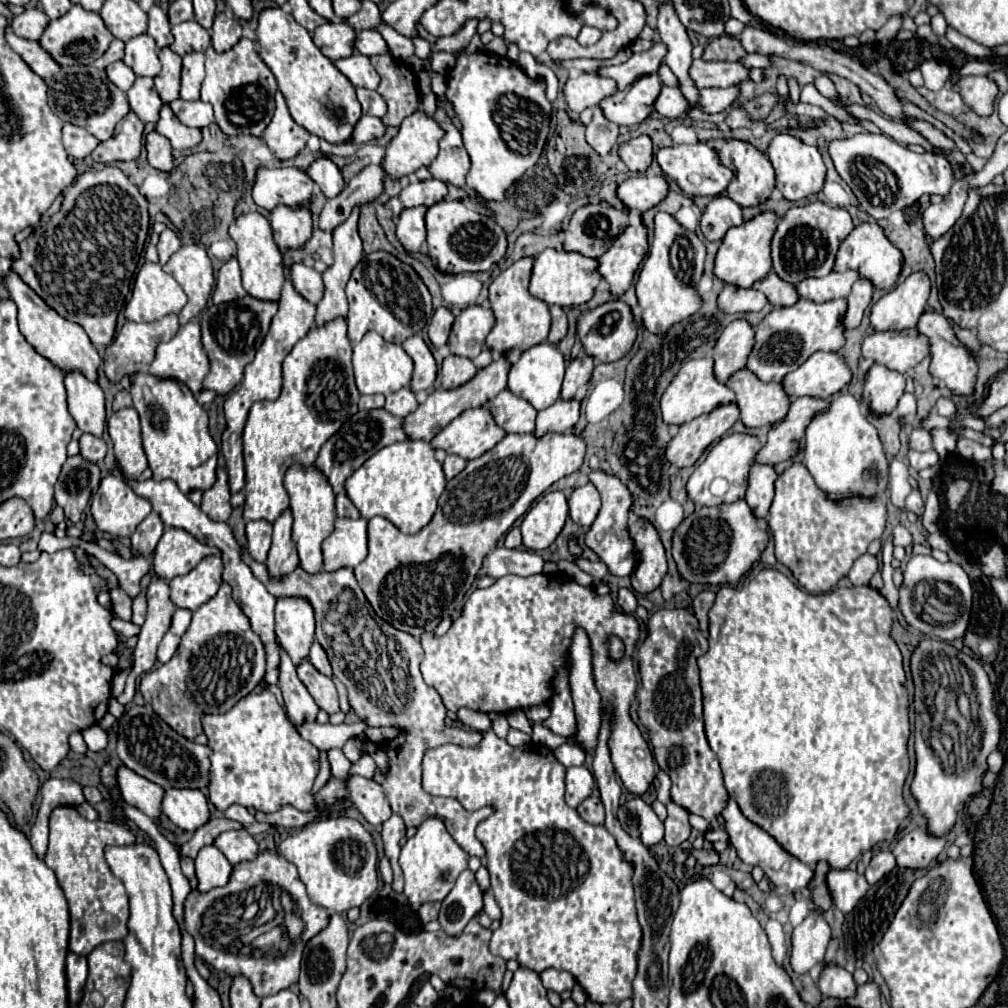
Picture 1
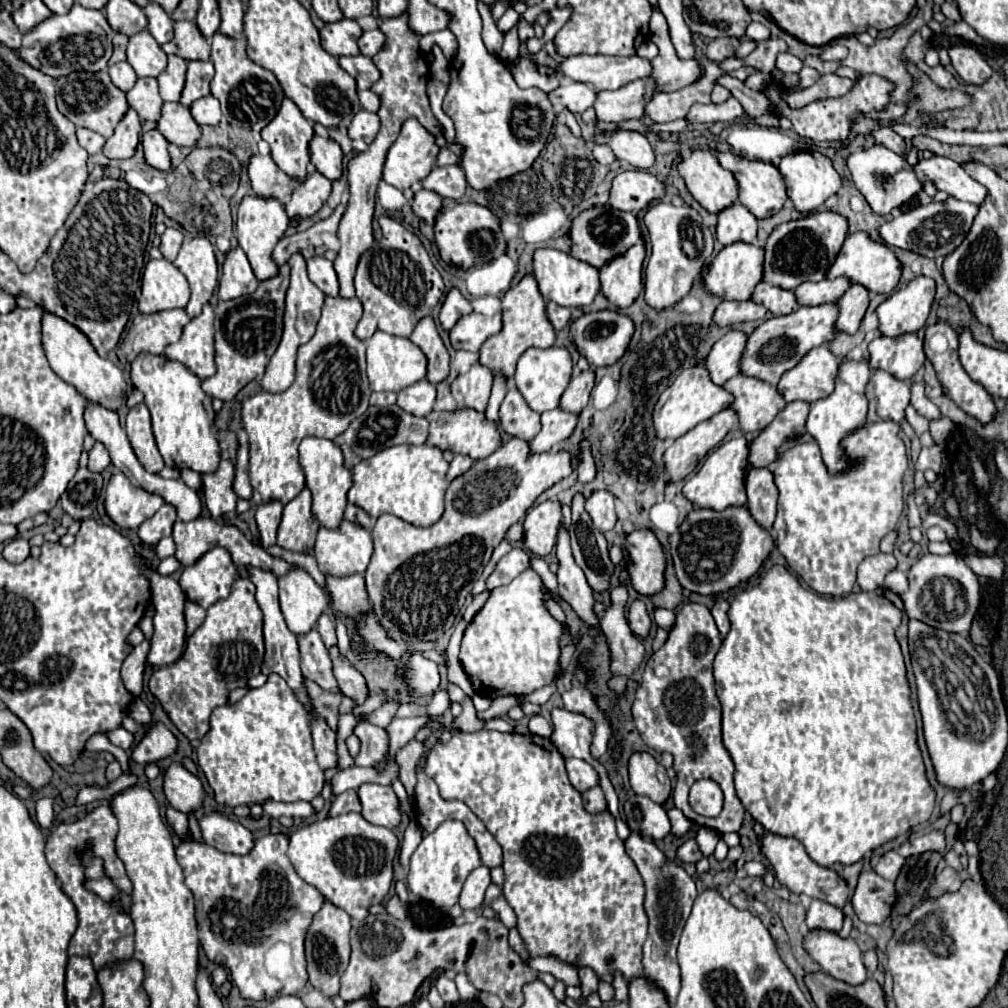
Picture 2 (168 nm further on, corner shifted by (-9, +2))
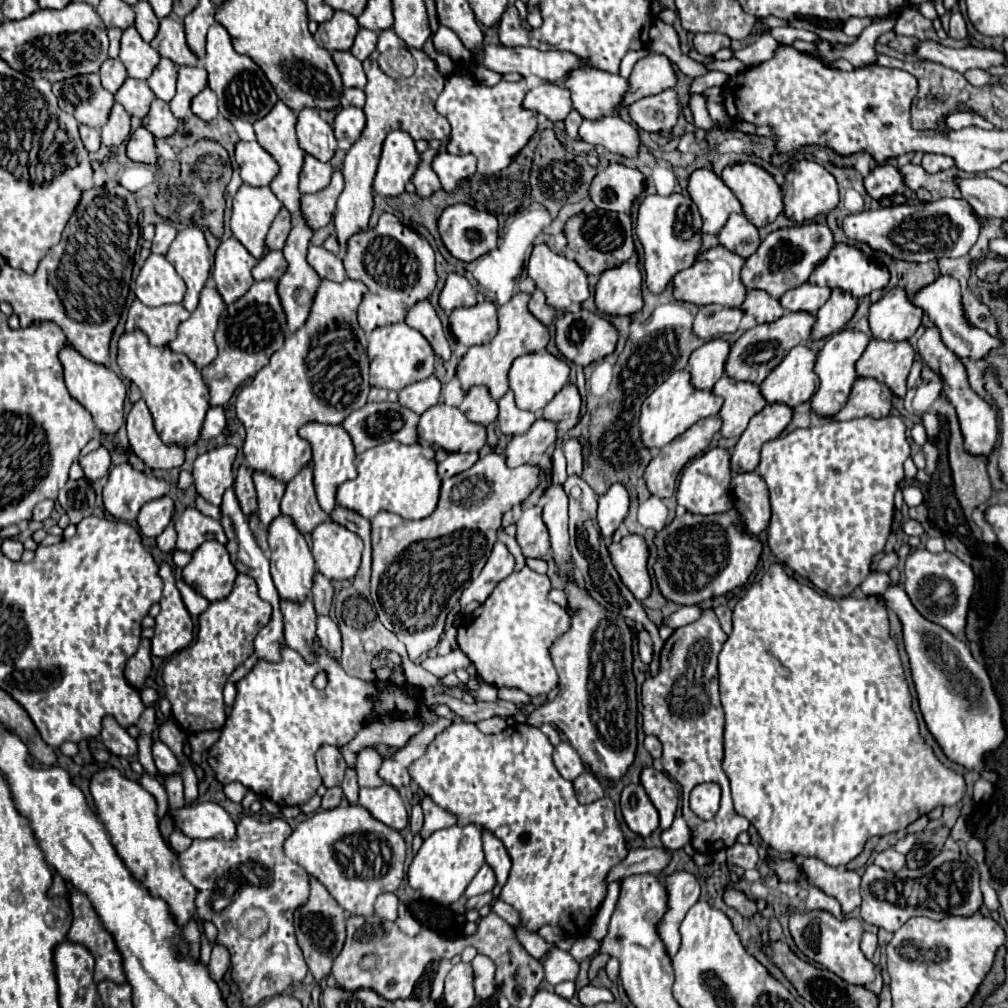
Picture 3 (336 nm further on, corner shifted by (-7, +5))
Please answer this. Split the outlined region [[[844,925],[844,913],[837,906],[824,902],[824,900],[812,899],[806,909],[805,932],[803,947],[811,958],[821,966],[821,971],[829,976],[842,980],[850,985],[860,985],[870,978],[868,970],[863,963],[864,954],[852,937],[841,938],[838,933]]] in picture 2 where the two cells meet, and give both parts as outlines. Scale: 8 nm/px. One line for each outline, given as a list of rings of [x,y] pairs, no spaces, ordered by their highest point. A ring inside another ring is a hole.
[[[812,899],[806,909],[805,928],[811,930],[828,930],[839,933],[844,925],[844,913],[837,906]]]
[[[828,930],[807,931],[803,939],[803,947],[822,972],[850,985],[863,984],[870,978],[857,945],[852,937],[841,938]]]

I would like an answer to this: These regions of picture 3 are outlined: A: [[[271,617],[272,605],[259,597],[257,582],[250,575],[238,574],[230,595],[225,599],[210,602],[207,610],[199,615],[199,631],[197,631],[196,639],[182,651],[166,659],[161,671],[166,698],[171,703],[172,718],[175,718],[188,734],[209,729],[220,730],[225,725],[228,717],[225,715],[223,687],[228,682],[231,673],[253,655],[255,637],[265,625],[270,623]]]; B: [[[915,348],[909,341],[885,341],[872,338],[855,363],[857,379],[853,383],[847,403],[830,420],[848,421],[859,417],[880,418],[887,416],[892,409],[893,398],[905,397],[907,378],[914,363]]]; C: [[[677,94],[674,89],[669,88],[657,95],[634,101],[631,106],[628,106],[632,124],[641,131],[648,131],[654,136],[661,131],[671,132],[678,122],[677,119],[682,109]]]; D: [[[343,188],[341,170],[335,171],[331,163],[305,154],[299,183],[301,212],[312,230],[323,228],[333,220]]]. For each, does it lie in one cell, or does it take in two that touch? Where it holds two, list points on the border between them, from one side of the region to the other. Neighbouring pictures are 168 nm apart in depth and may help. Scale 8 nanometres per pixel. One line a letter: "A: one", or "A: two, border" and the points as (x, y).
A: one
B: two, border (857, 378), (871, 377), (879, 380), (894, 396)
C: one
D: two, border (333, 170), (330, 181), (325, 186), (314, 192), (302, 194)

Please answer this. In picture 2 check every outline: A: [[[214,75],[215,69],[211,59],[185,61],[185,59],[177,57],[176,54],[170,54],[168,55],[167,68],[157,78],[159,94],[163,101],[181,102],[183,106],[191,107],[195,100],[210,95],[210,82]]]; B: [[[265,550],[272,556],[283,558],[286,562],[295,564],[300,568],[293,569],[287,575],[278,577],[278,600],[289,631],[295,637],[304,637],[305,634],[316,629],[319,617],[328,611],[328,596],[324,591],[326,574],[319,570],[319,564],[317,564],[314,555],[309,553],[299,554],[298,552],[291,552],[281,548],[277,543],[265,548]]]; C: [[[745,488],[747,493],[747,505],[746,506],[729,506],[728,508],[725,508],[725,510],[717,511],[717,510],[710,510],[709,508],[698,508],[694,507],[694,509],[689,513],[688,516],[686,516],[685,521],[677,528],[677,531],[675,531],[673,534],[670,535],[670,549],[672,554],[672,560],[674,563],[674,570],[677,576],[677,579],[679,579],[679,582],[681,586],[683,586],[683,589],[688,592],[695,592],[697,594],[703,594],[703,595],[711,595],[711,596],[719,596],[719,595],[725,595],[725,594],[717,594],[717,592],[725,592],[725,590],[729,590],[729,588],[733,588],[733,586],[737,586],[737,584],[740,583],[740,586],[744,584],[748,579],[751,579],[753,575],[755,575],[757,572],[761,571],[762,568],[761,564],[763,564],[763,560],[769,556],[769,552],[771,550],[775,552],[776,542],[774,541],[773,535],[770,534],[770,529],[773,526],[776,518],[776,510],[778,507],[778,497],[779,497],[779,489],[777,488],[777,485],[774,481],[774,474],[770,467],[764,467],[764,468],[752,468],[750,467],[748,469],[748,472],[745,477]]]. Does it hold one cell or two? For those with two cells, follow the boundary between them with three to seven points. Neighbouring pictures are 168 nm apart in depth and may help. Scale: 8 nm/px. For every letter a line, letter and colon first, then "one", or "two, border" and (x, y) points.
A: two, border (188, 61), (185, 81), (178, 101)
B: two, border (300, 569), (304, 569), (323, 589)
C: two, border (746, 506), (750, 515), (769, 530)

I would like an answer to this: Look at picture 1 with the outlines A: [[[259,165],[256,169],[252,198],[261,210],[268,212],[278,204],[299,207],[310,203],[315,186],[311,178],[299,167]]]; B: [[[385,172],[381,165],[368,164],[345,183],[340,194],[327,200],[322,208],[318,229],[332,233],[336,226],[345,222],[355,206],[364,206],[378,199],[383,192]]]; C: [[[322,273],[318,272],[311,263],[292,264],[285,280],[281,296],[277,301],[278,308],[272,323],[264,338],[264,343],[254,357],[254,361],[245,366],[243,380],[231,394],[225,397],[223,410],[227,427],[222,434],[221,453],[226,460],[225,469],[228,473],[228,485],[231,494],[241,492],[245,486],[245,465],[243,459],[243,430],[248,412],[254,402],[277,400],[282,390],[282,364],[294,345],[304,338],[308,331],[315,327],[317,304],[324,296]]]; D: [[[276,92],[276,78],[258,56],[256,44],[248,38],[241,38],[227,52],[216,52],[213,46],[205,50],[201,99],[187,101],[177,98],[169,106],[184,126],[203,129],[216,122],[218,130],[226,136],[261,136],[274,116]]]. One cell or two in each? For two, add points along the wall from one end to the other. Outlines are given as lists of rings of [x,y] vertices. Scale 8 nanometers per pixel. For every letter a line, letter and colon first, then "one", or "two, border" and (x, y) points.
A: one
B: one
C: two, border (288, 277), (293, 287), (305, 299), (316, 305)
D: two, border (201, 98), (212, 107), (215, 121)

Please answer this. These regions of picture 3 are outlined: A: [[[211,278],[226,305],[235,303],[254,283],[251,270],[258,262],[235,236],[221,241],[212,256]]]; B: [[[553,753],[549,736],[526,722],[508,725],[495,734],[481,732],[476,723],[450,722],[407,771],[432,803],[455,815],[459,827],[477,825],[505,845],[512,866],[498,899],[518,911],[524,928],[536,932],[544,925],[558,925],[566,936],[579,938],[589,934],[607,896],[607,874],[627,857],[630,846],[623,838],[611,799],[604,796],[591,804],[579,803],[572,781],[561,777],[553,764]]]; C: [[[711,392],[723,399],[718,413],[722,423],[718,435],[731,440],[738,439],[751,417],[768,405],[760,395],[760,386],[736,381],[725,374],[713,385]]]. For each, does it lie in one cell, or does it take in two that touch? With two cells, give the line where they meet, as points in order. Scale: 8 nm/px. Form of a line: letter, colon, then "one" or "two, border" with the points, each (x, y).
A: one
B: one
C: one

